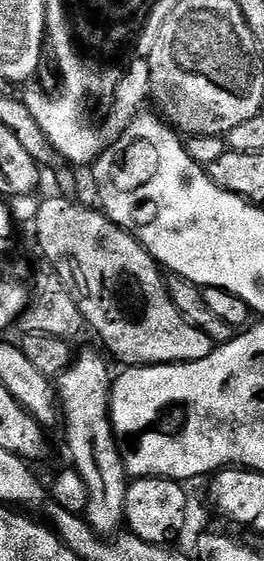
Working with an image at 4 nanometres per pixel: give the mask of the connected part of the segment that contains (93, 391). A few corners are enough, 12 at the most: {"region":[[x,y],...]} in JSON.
{"region":[[97,350],[60,373],[71,465],[95,534],[125,525],[130,475]]}

